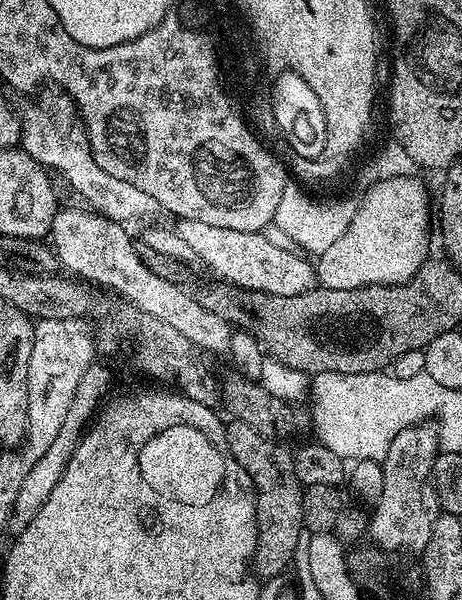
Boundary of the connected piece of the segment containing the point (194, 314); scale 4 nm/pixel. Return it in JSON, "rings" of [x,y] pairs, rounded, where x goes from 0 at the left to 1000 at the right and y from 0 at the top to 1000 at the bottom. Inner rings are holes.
{"rings":[[[126,347],[117,352],[104,403],[126,427],[132,448],[206,478],[249,483],[268,502],[290,508],[284,512],[297,522],[338,527],[338,533],[364,540],[377,552],[390,553],[390,560],[416,567],[416,573],[457,592],[487,592],[496,580],[500,540],[452,508],[435,510],[407,485],[392,483],[379,465],[357,465],[325,452],[299,425],[299,410],[281,405],[266,372],[234,367],[225,358],[203,355],[201,348],[175,348]]]}

